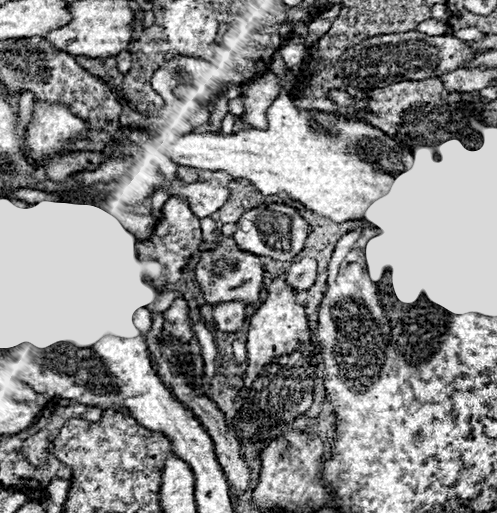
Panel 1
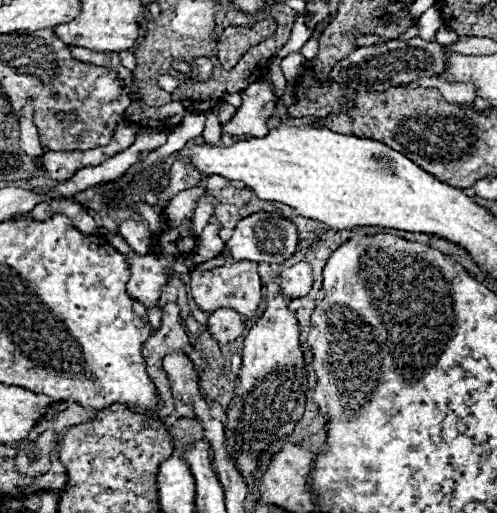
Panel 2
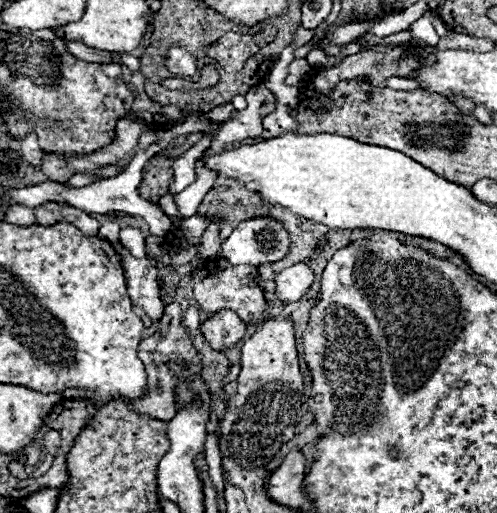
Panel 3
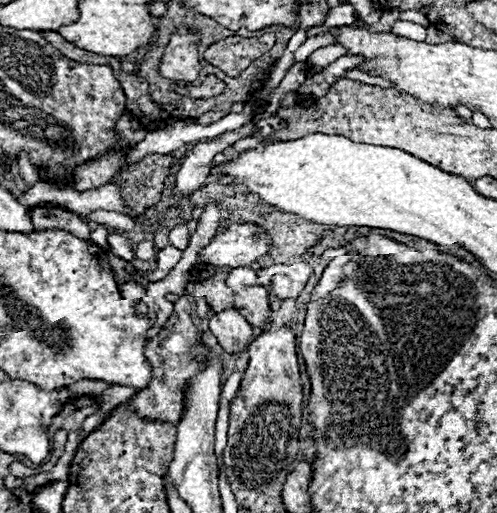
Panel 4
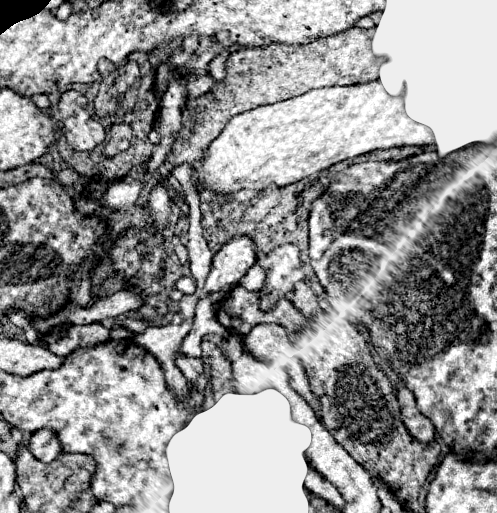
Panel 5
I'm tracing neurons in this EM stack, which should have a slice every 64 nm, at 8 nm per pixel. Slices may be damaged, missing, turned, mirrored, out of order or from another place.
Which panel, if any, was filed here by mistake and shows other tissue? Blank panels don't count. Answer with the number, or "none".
none

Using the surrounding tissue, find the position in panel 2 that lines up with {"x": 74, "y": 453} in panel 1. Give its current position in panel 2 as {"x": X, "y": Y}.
{"x": 71, "y": 458}

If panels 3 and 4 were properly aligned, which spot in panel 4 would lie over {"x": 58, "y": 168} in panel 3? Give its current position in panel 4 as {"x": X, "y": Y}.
{"x": 52, "y": 172}

